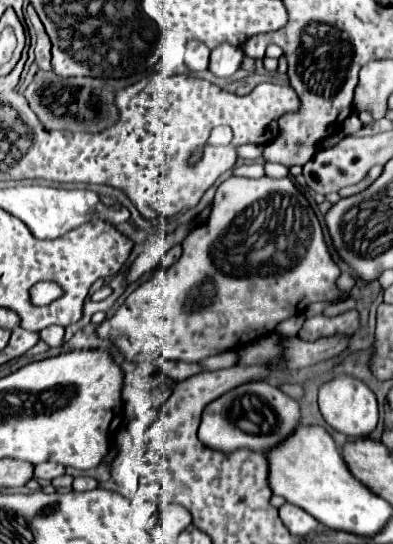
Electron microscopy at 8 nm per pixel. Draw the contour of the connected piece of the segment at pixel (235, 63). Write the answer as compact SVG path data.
M222 43L218 45L212 55L210 55L210 71L216 75L216 77L232 77L240 67L242 67L242 61L244 61L246 53L240 49L240 47L234 47L234 45L228 45L228 43Z

